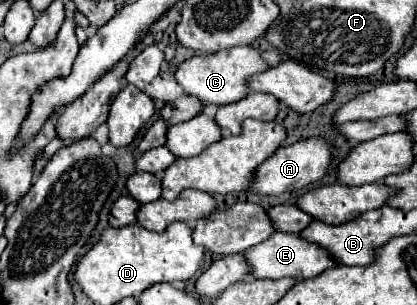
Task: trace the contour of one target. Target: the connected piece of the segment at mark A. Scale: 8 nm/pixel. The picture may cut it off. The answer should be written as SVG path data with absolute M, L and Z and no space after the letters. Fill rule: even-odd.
M309 138L309 140L301 140L297 144L279 148L273 156L269 156L269 160L265 160L259 168L255 168L253 180L247 188L247 192L277 196L283 192L301 190L303 186L319 180L325 174L329 162L331 162L331 146L321 138Z

